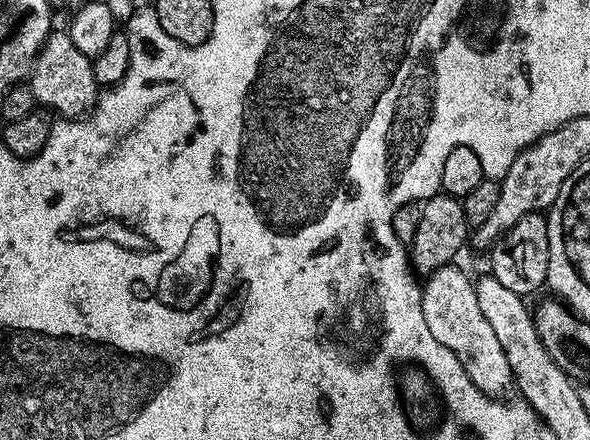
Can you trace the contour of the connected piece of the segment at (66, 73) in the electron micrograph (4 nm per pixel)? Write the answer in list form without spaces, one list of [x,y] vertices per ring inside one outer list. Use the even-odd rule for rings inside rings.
[[[63,29],[52,30],[45,41],[35,67],[31,70],[29,85],[33,89],[36,104],[59,117],[86,116],[101,94],[101,88],[93,77],[93,60],[85,57],[85,53],[73,45]]]

